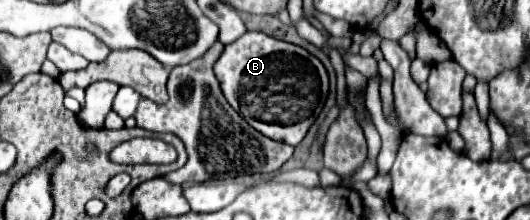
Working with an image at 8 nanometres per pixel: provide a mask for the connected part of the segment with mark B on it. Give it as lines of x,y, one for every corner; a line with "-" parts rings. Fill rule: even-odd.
246,32
228,44
214,72
228,104
252,128
290,146
300,144
328,98
328,72
322,62
308,50
264,32

